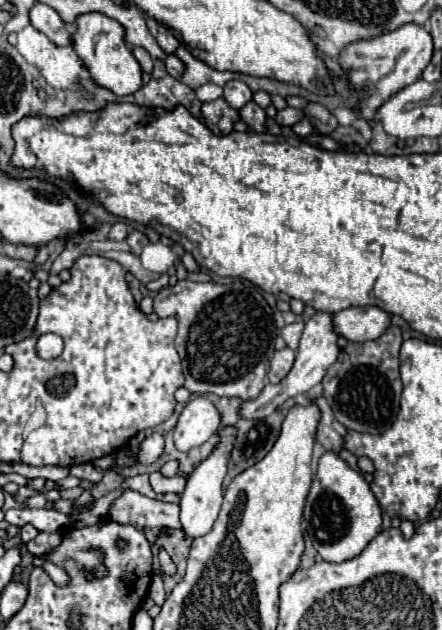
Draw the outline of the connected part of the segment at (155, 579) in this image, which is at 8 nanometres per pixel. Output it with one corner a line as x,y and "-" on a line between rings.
153,573
150,587
151,591
148,590
148,595
150,595
156,605
161,607
166,600
166,592
163,581
158,574

